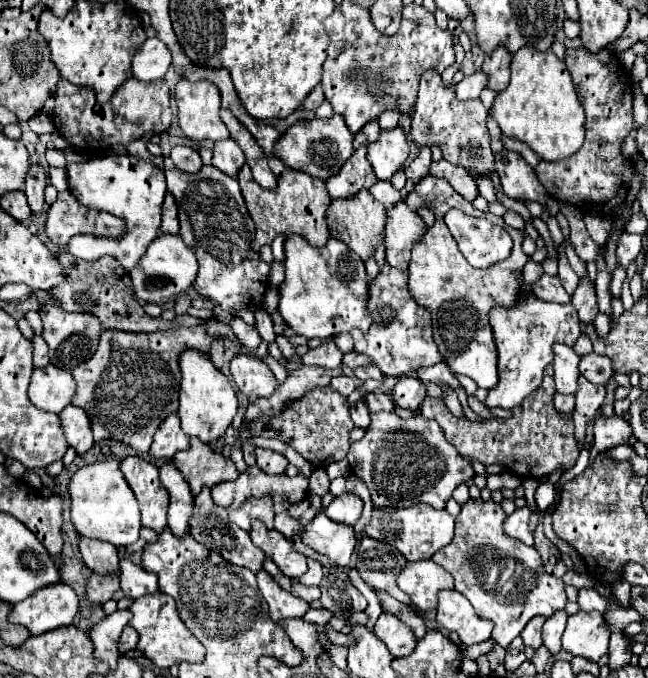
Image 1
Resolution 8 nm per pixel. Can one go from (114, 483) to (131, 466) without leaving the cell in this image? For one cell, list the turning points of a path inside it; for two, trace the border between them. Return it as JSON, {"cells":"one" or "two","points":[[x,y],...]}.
{"cells":"two","points":[[120,462],[119,468],[122,475],[136,496],[143,526]]}

